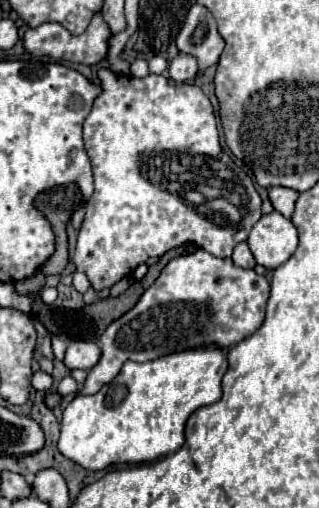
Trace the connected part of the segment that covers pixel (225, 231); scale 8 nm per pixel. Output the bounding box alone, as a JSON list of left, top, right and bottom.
[74,68,262,290]

